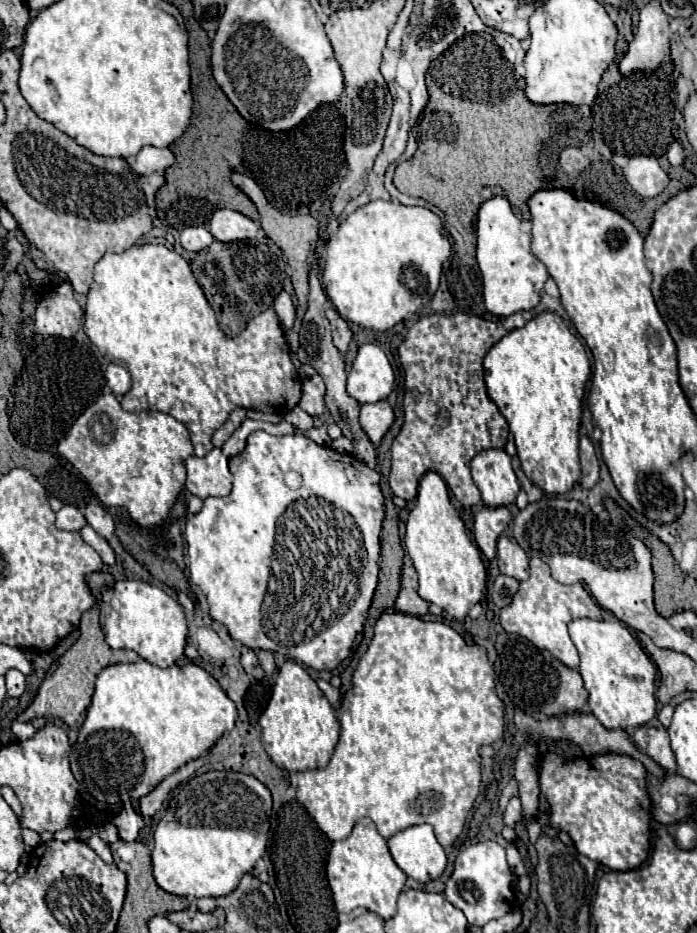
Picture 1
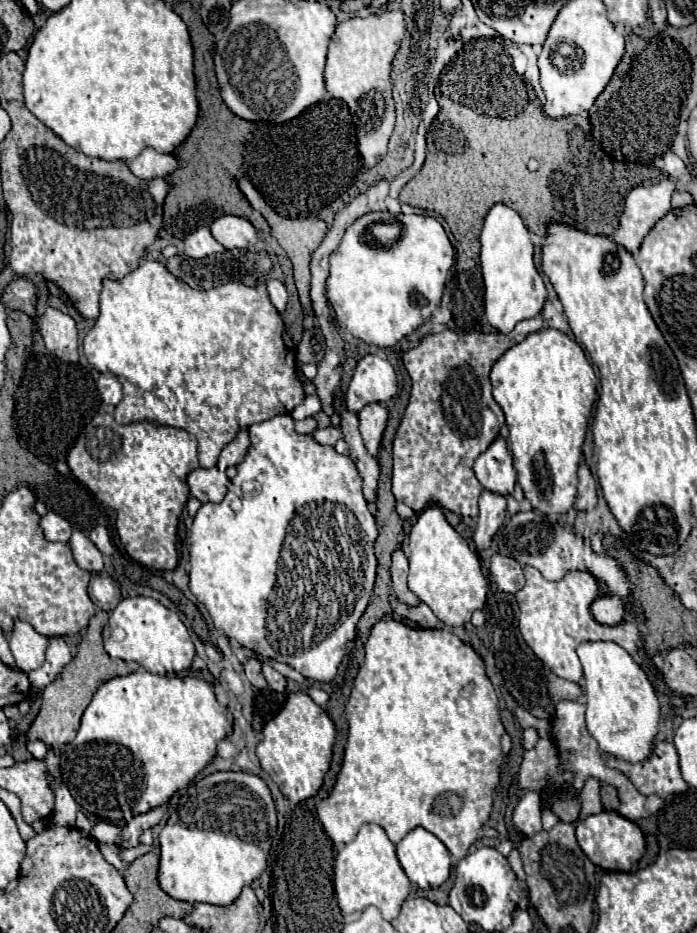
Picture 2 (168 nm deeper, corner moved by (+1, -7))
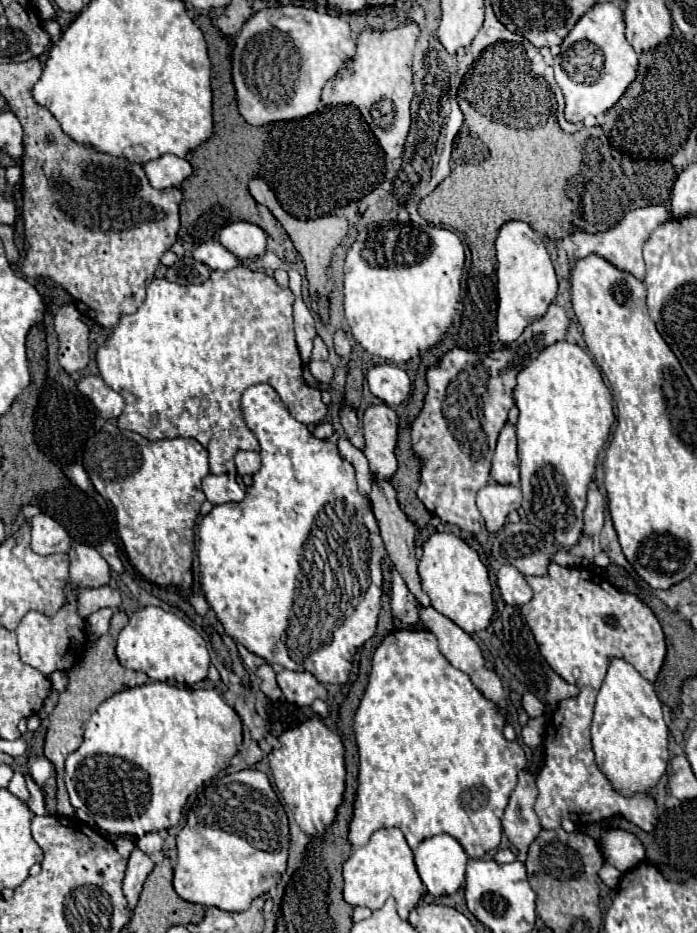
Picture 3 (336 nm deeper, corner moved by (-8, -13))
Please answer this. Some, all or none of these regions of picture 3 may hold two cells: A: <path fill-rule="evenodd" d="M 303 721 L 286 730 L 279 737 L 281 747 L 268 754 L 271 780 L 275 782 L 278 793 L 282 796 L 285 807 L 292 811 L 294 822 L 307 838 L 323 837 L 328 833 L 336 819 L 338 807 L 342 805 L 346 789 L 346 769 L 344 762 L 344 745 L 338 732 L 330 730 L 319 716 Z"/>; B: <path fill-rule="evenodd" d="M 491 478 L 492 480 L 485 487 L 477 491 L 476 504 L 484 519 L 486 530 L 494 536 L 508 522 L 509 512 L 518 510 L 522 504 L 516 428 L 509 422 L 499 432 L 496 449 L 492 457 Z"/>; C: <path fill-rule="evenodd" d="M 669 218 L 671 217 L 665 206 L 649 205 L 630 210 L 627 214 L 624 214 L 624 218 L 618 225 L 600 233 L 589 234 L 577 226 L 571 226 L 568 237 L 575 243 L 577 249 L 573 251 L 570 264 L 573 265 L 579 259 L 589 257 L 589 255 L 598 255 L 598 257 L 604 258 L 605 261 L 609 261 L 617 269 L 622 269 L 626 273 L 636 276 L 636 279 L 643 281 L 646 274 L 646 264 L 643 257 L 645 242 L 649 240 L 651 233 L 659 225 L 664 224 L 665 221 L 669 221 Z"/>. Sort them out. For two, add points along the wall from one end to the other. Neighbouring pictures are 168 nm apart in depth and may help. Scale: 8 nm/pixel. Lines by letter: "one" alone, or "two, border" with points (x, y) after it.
A: one
B: two, border (492, 480), (506, 483), (519, 486)
C: one

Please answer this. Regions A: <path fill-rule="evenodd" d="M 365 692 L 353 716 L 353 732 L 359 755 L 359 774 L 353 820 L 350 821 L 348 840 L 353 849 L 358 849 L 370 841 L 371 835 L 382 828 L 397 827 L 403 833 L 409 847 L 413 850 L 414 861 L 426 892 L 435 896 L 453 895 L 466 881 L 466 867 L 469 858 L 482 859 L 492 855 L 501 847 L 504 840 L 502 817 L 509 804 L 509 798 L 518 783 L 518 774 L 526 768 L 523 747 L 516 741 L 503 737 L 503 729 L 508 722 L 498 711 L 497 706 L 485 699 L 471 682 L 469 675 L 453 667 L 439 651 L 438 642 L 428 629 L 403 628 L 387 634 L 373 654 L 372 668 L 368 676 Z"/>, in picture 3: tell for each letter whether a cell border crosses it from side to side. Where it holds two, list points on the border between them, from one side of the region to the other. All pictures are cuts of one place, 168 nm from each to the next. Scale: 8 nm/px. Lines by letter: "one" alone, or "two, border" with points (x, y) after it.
A: two, border (414, 850), (425, 838), (446, 832), (460, 844), (470, 857)

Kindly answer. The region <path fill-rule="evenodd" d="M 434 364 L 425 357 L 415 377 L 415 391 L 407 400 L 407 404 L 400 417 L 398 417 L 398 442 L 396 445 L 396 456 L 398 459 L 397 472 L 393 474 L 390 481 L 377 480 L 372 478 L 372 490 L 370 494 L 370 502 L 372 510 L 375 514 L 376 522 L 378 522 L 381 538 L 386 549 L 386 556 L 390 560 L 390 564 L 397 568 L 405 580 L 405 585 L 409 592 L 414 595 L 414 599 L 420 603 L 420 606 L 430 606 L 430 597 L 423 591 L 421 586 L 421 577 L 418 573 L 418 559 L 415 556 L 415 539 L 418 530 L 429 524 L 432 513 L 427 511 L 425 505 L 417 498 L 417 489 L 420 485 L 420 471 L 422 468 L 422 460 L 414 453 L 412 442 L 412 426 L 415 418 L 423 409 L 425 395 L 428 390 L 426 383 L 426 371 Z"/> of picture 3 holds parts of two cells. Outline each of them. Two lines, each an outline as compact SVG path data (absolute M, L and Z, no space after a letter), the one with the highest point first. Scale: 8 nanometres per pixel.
M426 357L423 359L421 367L419 367L419 371L416 371L417 377L414 378L415 391L413 391L413 395L410 395L410 398L408 398L402 415L398 417L398 442L396 445L398 468L397 472L394 473L393 477L390 479L391 485L395 488L401 510L407 514L410 521L416 523L416 527L419 529L424 528L427 524L429 524L429 519L431 519L432 513L429 513L427 508L425 508L425 505L421 504L421 501L417 498L417 489L420 485L422 460L420 457L417 457L416 453L414 453L411 432L415 418L417 418L419 413L421 413L421 409L423 409L425 395L428 390L428 384L426 383L426 371L428 371L428 368L430 368L433 364L434 361L429 361Z
M372 478L372 490L369 498L372 504L372 510L378 522L381 538L386 549L386 556L390 564L397 568L405 580L405 585L409 592L414 595L414 599L420 603L420 606L430 606L430 597L423 591L421 586L421 577L418 573L418 559L415 556L415 539L419 528L416 523L409 520L407 514L401 510L398 503L397 494L390 481L377 480Z

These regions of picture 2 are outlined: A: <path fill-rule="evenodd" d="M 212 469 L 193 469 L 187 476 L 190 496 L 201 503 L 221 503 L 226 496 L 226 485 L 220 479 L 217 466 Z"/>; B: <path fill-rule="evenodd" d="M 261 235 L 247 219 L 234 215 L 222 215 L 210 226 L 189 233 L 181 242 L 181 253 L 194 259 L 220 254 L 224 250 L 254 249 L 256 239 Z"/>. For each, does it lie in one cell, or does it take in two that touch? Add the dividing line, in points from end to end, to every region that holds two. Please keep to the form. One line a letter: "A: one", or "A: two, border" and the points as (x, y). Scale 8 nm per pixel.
A: one
B: two, border (209, 226), (211, 235), (225, 249)

